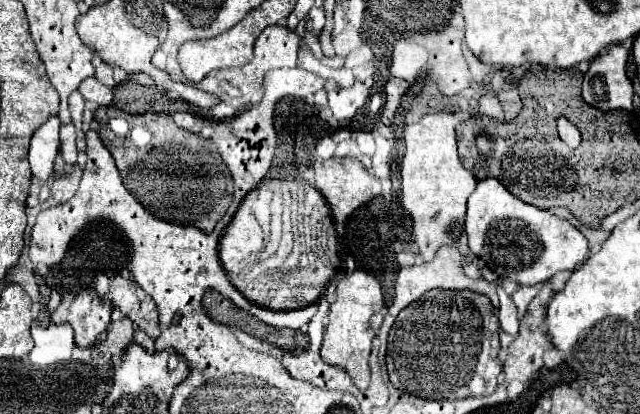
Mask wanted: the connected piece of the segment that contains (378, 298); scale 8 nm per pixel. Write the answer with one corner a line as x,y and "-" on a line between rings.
356,269
352,275
344,277
338,283
338,297
330,305
330,321
324,331
322,359
328,365
344,369
360,391
364,391
370,383
368,357
370,357
372,339
374,339
374,329
370,327
370,317
374,313
378,313
382,307
384,307
384,297
382,297
378,279
362,269

